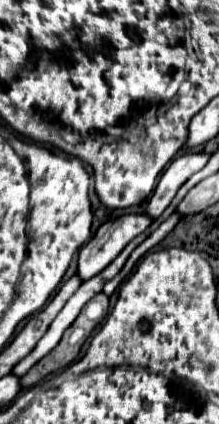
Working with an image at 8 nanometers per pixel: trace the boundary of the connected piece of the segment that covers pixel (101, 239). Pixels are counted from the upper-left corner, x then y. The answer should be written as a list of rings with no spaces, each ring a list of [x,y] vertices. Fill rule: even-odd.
[[[124,214],[104,222],[78,254],[78,276],[88,280],[100,274],[124,250],[124,246],[150,224],[152,218],[148,214]]]

